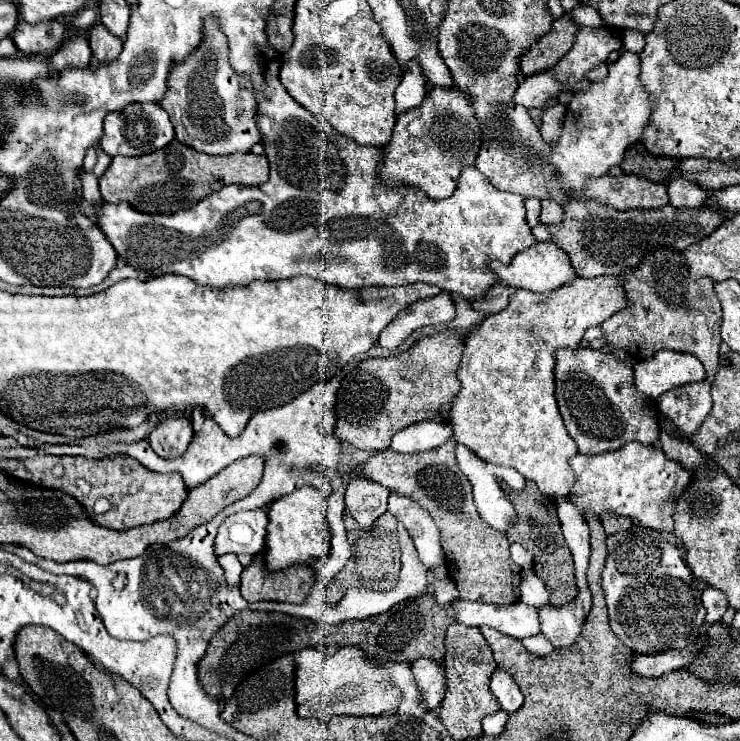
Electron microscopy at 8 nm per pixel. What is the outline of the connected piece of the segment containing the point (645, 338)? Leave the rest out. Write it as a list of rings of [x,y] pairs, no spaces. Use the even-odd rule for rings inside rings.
[[[650,252],[642,264],[624,270],[624,288],[630,304],[602,322],[606,342],[624,348],[634,362],[650,358],[654,352],[668,348],[690,352],[706,366],[706,378],[712,384],[720,366],[720,320],[722,308],[714,292],[714,282],[700,278],[692,280],[680,252]]]

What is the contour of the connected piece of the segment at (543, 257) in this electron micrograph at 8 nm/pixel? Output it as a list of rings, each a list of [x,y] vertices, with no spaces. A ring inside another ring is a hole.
[[[538,242],[526,248],[506,266],[498,260],[490,260],[488,268],[500,278],[500,282],[514,288],[526,288],[532,292],[546,292],[558,288],[560,284],[568,284],[568,280],[576,278],[576,272],[572,272],[572,264],[568,264],[568,258],[564,258],[564,252],[560,252],[560,248],[556,248],[556,244],[552,242]]]

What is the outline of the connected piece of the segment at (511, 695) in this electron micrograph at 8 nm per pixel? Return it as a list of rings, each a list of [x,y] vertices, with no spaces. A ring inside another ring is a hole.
[[[496,670],[492,674],[492,682],[490,682],[490,690],[496,696],[500,708],[508,714],[514,714],[520,706],[522,706],[522,692],[516,688],[516,682],[512,680],[512,676],[508,676],[506,672]]]

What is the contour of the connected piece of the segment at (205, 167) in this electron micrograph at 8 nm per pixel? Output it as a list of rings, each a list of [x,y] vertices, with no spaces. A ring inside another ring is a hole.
[[[172,140],[166,148],[150,152],[138,158],[112,158],[108,170],[100,176],[100,194],[104,202],[128,202],[138,212],[148,214],[172,214],[188,210],[202,198],[228,184],[258,186],[268,180],[268,158],[256,154],[228,154],[210,156],[196,152],[194,148]]]

